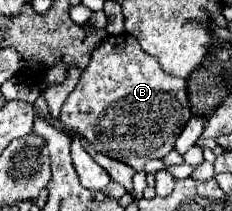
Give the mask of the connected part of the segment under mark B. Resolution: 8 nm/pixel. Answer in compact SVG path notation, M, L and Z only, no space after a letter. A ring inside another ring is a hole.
M127 33L107 37L93 51L91 63L61 109L61 123L67 129L81 133L95 151L127 163L135 171L143 171L149 159L163 159L189 119L185 79L165 73L155 57L143 53Z

